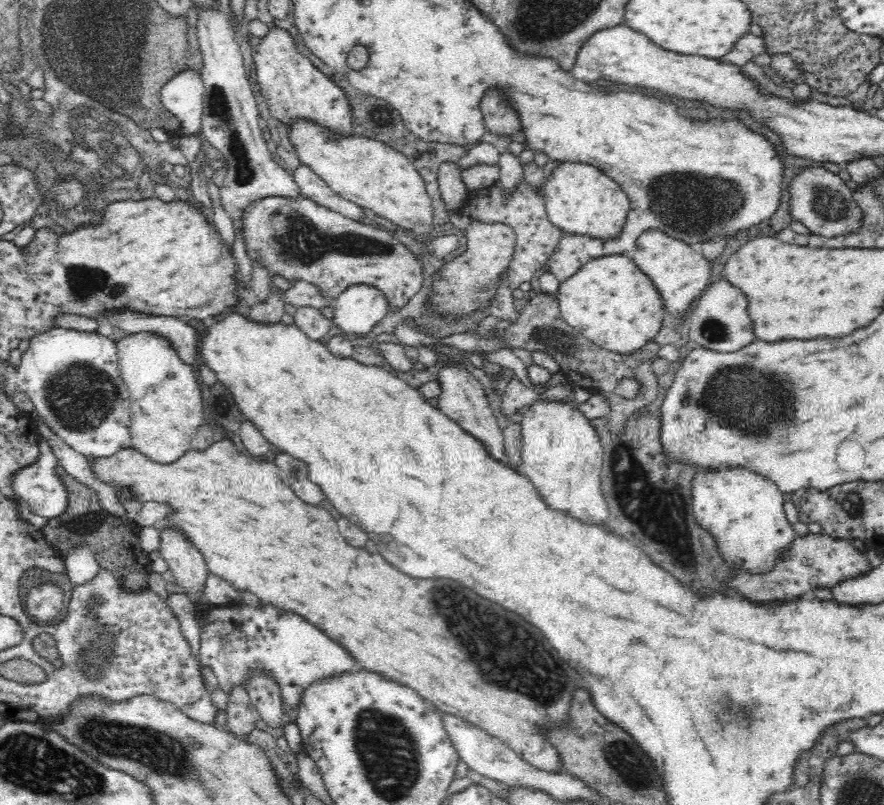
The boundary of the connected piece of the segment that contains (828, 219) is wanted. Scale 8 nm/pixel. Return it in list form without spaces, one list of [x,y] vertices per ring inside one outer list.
[[[822,165],[808,167],[791,181],[789,210],[793,219],[804,224],[811,235],[820,235],[826,239],[858,234],[866,225],[864,208],[860,207],[853,191],[845,185],[832,167]]]

